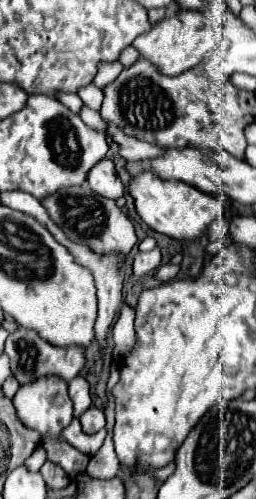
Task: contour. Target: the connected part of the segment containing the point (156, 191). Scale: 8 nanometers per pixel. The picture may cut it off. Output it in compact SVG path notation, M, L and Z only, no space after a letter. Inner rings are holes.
M142 173L134 181L130 179L128 189L136 201L136 211L142 217L142 221L156 233L168 235L178 241L202 237L206 233L206 229L210 227L210 223L222 215L220 201L214 195L202 193L188 183L164 181L152 173Z

